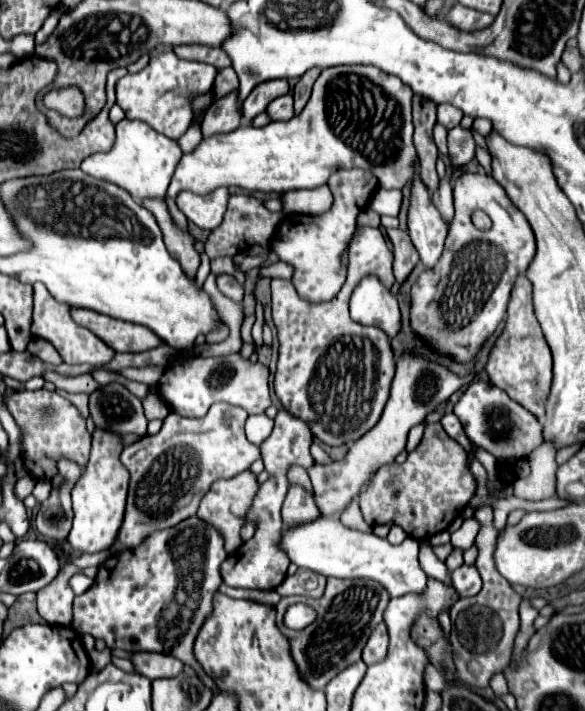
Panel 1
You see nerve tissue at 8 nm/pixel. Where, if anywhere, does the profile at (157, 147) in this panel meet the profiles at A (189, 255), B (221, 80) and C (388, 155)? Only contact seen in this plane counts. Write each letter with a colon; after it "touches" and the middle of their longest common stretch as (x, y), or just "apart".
A: touches (150, 197)
B: apart
C: touches (172, 175)

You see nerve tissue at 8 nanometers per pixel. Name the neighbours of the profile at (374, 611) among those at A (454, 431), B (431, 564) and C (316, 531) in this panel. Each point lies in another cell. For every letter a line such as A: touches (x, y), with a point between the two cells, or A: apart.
A: apart
B: apart
C: touches (363, 578)

